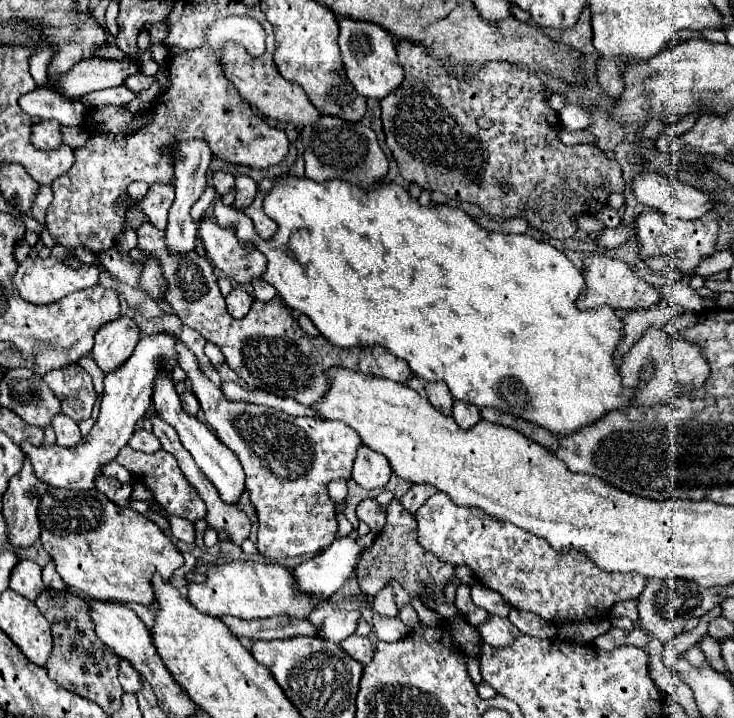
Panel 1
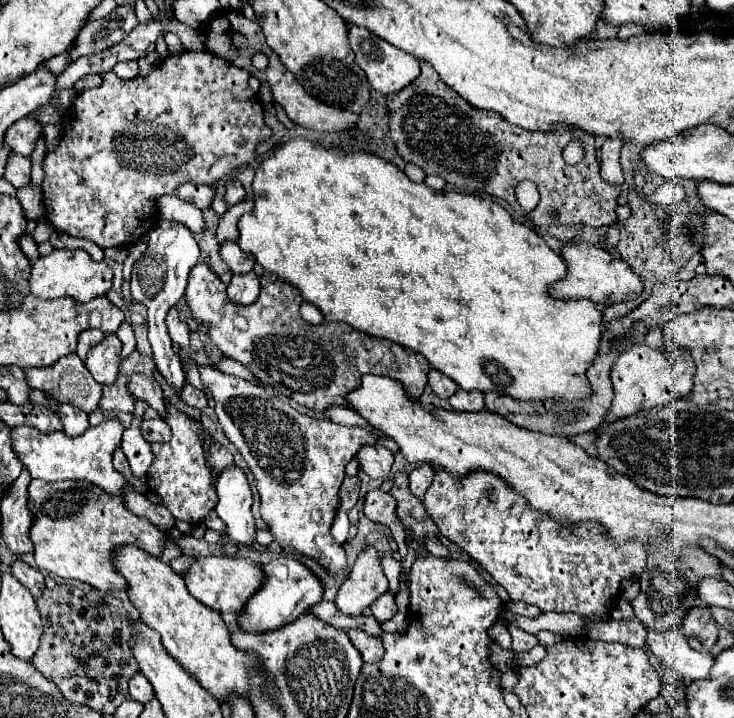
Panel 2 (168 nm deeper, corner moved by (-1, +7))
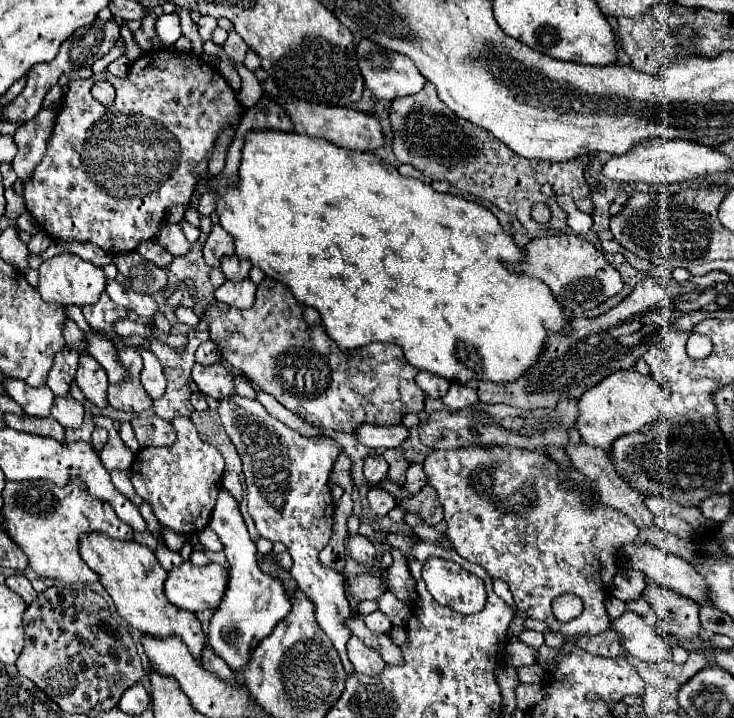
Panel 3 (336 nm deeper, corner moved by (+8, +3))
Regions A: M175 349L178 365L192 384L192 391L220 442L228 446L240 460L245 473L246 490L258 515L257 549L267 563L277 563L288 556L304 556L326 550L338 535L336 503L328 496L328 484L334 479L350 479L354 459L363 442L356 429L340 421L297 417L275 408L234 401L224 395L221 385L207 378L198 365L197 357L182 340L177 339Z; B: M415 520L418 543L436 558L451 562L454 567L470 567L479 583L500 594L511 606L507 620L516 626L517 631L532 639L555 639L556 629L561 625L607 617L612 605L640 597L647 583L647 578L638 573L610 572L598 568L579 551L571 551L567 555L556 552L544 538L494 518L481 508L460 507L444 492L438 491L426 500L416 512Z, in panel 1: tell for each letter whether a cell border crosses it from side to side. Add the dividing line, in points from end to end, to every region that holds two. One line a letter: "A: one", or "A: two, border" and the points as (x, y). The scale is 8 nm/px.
A: one
B: two, border (511, 608), (516, 607), (520, 610), (532, 611), (556, 627)

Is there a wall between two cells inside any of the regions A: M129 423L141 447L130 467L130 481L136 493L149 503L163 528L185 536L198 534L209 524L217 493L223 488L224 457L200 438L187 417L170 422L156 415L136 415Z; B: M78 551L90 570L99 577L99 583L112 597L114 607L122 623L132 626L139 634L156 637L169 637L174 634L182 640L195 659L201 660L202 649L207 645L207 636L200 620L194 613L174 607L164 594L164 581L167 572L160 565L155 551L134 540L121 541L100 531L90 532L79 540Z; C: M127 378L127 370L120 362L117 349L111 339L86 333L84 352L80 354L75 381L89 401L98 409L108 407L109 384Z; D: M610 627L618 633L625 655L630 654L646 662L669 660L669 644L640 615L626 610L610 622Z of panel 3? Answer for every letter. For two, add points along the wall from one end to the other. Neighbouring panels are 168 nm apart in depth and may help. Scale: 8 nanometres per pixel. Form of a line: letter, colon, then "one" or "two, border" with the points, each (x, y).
A: two, border (173, 422), (172, 427), (176, 437), (172, 444), (150, 445), (141, 448)
B: one
C: two, border (84, 352), (87, 352), (101, 366), (106, 373), (109, 383)
D: one

